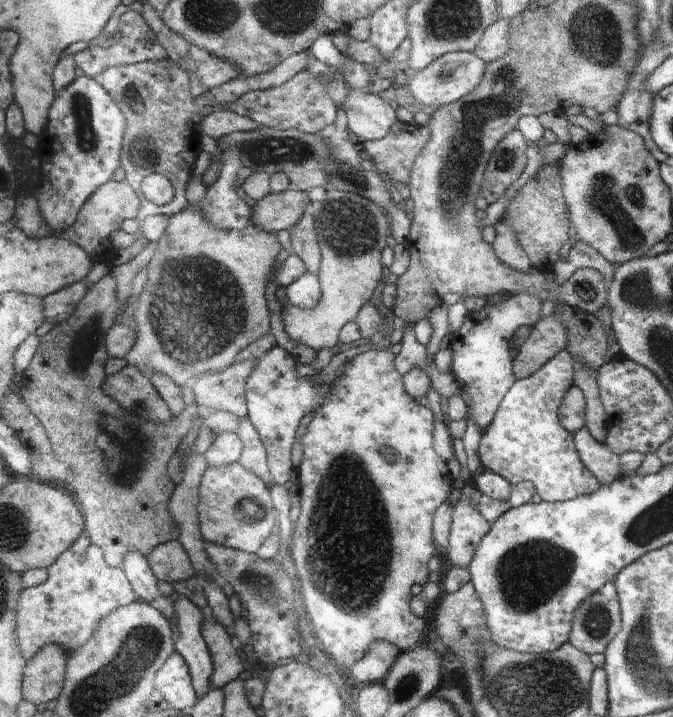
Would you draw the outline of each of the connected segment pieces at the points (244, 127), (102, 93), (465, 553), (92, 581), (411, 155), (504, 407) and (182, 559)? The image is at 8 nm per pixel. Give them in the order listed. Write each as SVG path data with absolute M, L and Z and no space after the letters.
M217 108L211 114L204 116L202 134L218 140L232 132L248 132L260 128L262 125L256 124L250 118L240 116L228 109Z
M84 75L76 77L66 88L55 90L55 102L48 111L47 128L40 136L38 157L42 166L38 170L43 175L43 183L31 187L38 198L38 204L48 226L62 231L72 227L88 198L94 195L108 178L112 178L112 172L120 164L118 156L124 130L126 130L124 114L97 80Z
M459 485L453 490L457 491L460 497L453 503L450 544L443 554L448 557L452 567L467 568L491 528L487 518L478 510L470 496Z
M90 544L84 556L64 551L48 569L46 582L24 590L18 612L18 636L27 662L48 644L60 644L74 650L84 644L98 620L138 598L123 569L112 568L98 544Z
M396 122L384 138L361 141L359 146L380 174L387 174L391 182L408 184L414 160L430 140L430 133L428 124Z
M566 349L528 378L515 379L480 440L481 465L503 476L511 485L524 481L532 483L542 501L549 503L594 494L601 484L580 461L574 434L560 421L560 407L574 384L572 357Z
M179 540L160 544L147 561L157 578L166 582L184 582L195 577L194 565Z

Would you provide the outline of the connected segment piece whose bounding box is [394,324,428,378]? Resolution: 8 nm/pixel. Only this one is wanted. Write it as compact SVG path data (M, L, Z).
M408 324L404 328L401 345L401 351L394 358L396 372L404 378L412 368L422 368L428 376L428 370L426 370L428 368L427 348L416 340L413 324Z

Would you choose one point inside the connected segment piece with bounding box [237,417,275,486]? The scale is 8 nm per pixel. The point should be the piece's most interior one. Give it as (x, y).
(254, 458)

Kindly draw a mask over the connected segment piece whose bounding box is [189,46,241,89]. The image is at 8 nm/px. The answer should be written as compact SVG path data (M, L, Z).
M190 46L189 58L194 60L197 66L196 74L204 88L213 89L241 75L236 66L204 52L203 48Z

